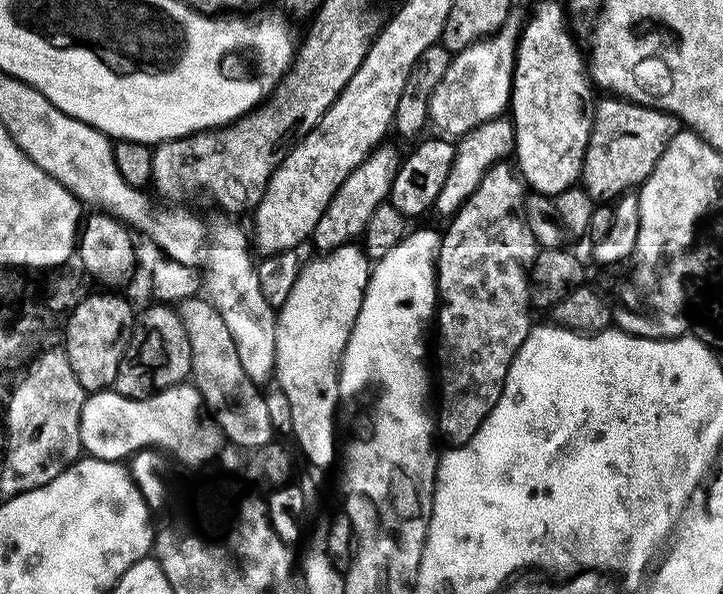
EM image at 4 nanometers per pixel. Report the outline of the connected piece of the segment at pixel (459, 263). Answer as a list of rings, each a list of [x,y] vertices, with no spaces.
[[[508,162],[494,164],[482,178],[482,182],[476,187],[474,194],[470,194],[462,207],[449,219],[452,221],[449,222],[448,229],[443,229],[440,237],[440,251],[436,255],[436,291],[439,304],[434,313],[434,332],[436,328],[436,368],[434,364],[434,376],[435,379],[436,376],[440,379],[440,412],[438,408],[434,420],[438,425],[439,435],[441,437],[444,435],[449,440],[447,443],[452,446],[466,444],[470,438],[474,438],[474,434],[480,429],[482,421],[488,417],[490,410],[494,410],[494,406],[504,389],[506,374],[510,370],[522,342],[526,342],[529,328],[533,327],[534,324],[534,319],[532,320],[534,309],[528,293],[528,271],[532,269],[538,245],[534,234],[530,230],[528,220],[524,217],[525,199],[526,185],[519,171]]]

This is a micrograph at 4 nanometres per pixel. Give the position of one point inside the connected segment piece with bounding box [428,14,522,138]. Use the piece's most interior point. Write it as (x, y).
(477, 86)

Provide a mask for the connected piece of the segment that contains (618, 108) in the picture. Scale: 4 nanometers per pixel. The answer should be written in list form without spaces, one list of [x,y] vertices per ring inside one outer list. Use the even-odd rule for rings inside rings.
[[[608,94],[603,98],[597,99],[591,109],[592,129],[584,155],[582,186],[592,200],[612,202],[639,189],[650,170],[658,166],[662,150],[676,136],[678,121],[668,112],[622,100],[619,96]]]

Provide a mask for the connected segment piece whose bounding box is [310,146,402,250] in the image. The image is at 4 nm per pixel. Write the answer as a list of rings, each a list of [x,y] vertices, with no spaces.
[[[381,146],[367,156],[362,163],[338,186],[334,198],[326,206],[322,218],[318,218],[318,226],[312,231],[311,243],[316,243],[320,250],[331,250],[363,237],[364,228],[374,210],[391,197],[392,183],[396,171],[400,169],[401,153],[396,153],[389,146]]]

